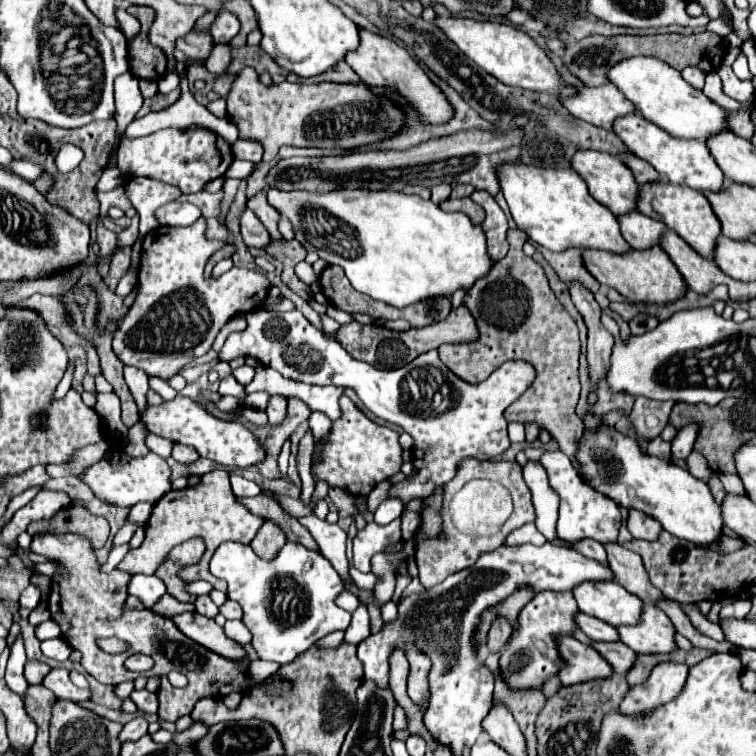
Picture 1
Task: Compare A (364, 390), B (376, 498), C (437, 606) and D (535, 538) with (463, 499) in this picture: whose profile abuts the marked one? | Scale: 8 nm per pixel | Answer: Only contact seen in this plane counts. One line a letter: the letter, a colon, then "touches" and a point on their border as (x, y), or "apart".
A: touches (464, 461)
B: apart
C: touches (463, 569)
D: touches (516, 528)

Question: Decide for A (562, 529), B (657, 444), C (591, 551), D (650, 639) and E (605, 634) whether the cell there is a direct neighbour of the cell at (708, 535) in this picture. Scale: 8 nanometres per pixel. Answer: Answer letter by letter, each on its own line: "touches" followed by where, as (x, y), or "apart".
A: touches (597, 490)
B: touches (657, 456)
C: apart
D: apart
E: apart

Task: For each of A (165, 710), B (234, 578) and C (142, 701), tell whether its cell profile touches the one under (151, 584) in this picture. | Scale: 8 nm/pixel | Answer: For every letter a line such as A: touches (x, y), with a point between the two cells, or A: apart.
A: touches (128, 585)
B: apart
C: apart

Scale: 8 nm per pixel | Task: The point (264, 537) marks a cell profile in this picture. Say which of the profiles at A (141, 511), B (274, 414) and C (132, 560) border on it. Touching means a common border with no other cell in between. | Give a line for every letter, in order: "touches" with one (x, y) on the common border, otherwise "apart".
A: apart
B: apart
C: touches (256, 532)

